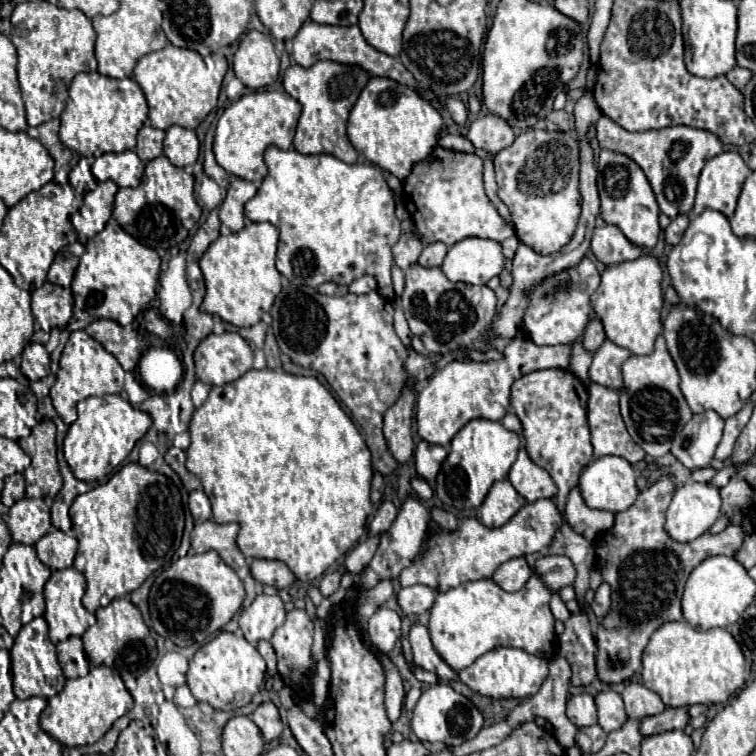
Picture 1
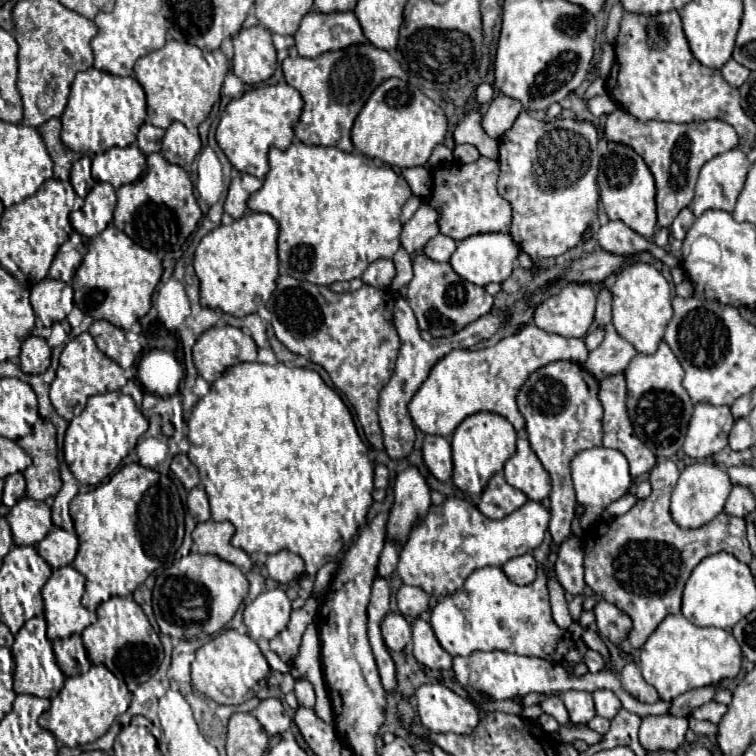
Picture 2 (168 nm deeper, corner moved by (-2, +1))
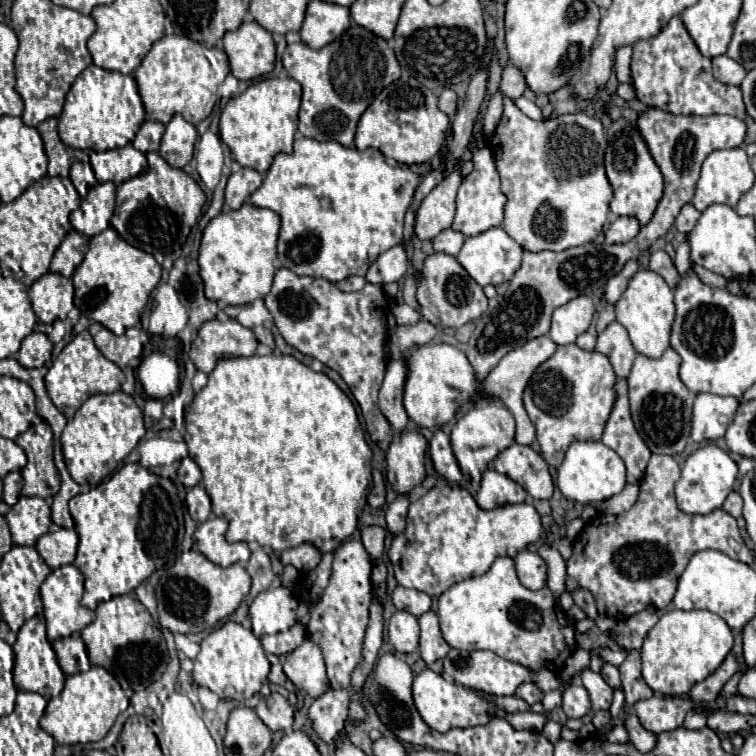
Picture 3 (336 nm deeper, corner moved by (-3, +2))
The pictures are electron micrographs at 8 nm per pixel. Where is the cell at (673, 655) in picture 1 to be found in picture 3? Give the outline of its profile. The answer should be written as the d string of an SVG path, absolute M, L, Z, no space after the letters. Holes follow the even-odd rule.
M680 611L662 613L658 623L648 631L642 645L642 677L654 693L676 697L686 695L694 683L704 681L714 673L730 653L734 635L716 613L710 611Z

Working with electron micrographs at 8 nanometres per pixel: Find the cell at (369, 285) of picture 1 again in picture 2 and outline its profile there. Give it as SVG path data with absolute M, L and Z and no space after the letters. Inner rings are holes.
M385 258L373 262L361 276L361 280L373 288L389 288L393 278L395 278L395 266L391 260Z

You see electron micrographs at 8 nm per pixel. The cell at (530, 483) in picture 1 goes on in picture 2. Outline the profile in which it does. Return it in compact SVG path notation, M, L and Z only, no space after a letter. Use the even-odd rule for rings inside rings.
M519 434L517 452L511 460L507 460L503 472L505 480L517 490L525 492L529 500L541 502L551 492L551 478L547 470L541 466L535 452L531 450L525 434Z

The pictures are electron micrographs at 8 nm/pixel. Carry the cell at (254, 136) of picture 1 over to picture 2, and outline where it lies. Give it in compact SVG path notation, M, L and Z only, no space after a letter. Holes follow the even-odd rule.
M271 84L259 86L245 92L241 98L235 98L227 104L217 126L217 144L225 152L227 160L245 174L251 174L259 180L269 172L267 152L269 146L287 150L293 142L293 128L299 122L303 112L303 98L289 84Z

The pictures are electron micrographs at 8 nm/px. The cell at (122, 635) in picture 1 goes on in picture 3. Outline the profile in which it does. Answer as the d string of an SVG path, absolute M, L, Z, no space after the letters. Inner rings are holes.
M120 595L100 603L96 609L96 619L82 631L82 639L88 649L90 663L112 673L122 689L140 691L148 687L162 677L168 663L162 631L154 625L148 609L132 595Z

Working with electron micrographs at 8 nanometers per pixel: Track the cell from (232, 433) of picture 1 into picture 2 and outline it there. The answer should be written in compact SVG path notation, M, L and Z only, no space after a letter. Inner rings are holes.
M243 362L239 366L229 368L219 380L215 380L211 384L211 390L207 396L203 396L195 408L193 408L193 416L189 420L189 432L187 432L187 440L189 440L189 460L197 466L199 476L201 476L201 484L209 496L209 504L211 504L211 518L215 522L231 522L235 526L235 534L231 538L231 544L245 550L247 554L253 552L263 552L263 554L277 554L279 550L289 550L295 552L297 556L303 558L305 562L305 574L315 578L317 570L331 562L333 558L337 558L343 548L347 548L351 544L351 540L357 536L359 526L365 522L367 512L373 504L371 492L374 490L374 464L367 456L367 446L363 444L363 440L357 434L353 416L349 412L349 408L343 404L341 396L331 390L323 378L315 372L315 370L307 370L307 368L291 368L285 364L259 364L259 362Z

